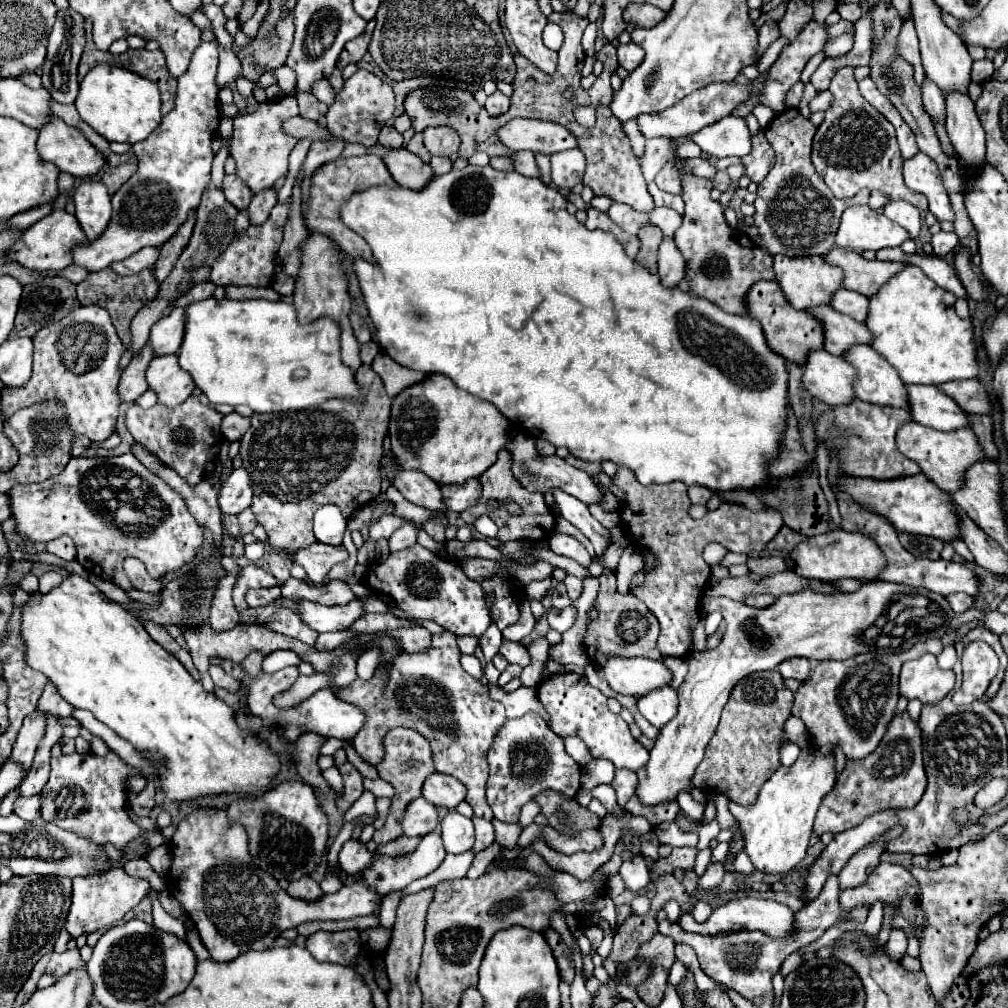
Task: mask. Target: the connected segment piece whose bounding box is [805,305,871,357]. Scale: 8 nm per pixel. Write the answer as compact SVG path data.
M829 305L809 307L805 311L823 325L823 347L831 355L839 357L843 351L847 351L849 345L855 343L871 343L871 333L863 323L835 311Z

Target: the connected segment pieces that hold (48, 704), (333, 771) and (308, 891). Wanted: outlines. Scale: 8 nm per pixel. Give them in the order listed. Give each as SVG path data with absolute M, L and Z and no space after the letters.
M53 683L45 685L37 709L43 713L49 713L49 715L59 715L59 717L71 717L71 713L73 713L73 707L57 693Z
M333 766L329 769L322 771L323 776L325 777L326 781L331 785L332 789L338 793L343 793L343 778L338 771L338 769Z
M305 875L305 877L299 879L299 881L291 881L289 887L287 887L287 893L293 895L293 897L299 897L299 899L309 899L309 901L315 899L317 895L319 895L319 897L323 895L321 887L317 885L317 881L313 881L311 875Z

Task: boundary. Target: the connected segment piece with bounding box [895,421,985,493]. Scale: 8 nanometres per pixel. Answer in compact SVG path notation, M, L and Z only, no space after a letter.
M907 421L903 423L903 427L897 431L897 449L909 457L911 461L915 461L921 467L921 473L927 475L935 485L939 485L939 489L951 493L959 487L959 483L963 481L963 471L975 463L975 459L985 457L983 451L977 445L975 433L971 429L959 429L959 431L935 431L931 427L919 425L915 421Z

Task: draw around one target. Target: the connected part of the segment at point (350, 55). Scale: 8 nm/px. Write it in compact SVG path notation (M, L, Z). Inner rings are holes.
M369 21L369 23L367 23L367 29L363 31L363 35L351 39L351 41L345 45L345 49L341 51L339 61L337 61L337 67L339 67L339 69L343 69L347 63L357 63L357 61L367 53L367 47L369 47L373 29L375 29L375 21Z

